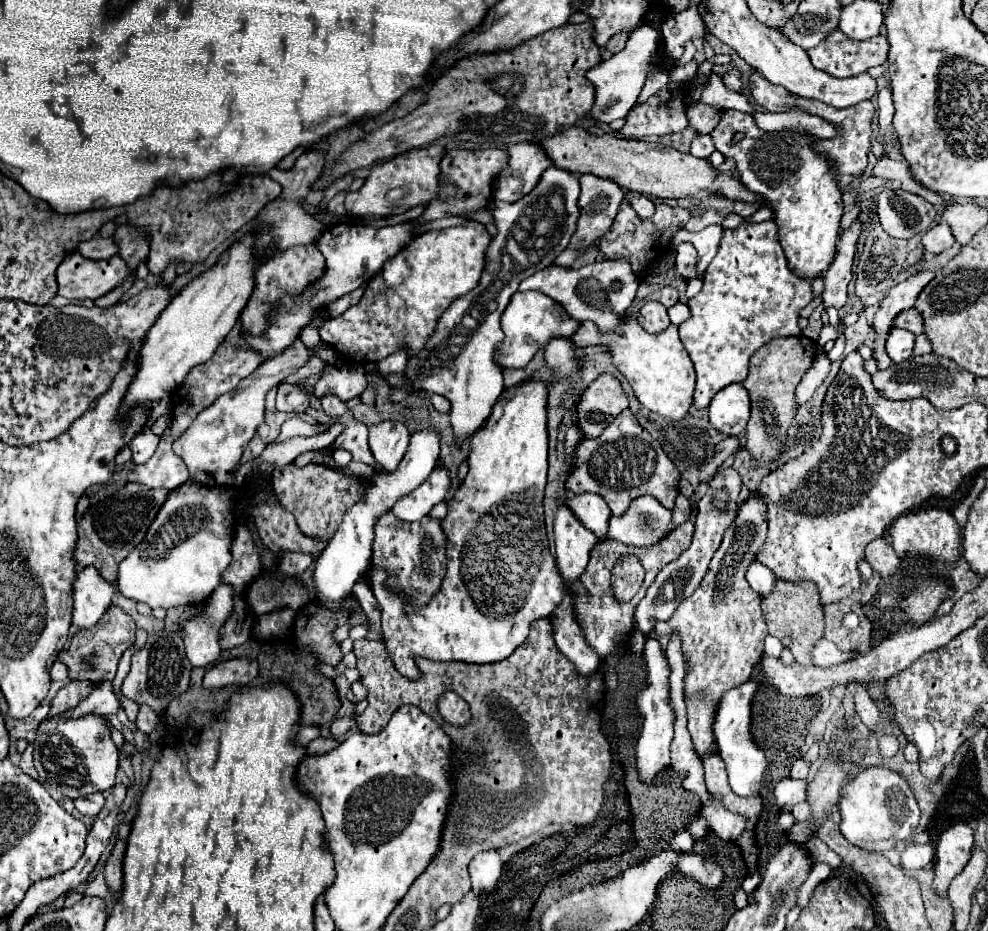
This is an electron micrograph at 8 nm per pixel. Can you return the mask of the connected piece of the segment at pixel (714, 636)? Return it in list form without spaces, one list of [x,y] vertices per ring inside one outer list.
[[[757,490],[739,506],[737,518],[725,530],[723,542],[717,548],[709,572],[701,580],[699,588],[691,598],[679,604],[675,614],[667,622],[659,622],[655,632],[659,636],[677,634],[683,644],[683,656],[687,660],[687,678],[685,678],[685,702],[689,712],[689,732],[697,752],[703,758],[707,790],[723,798],[723,804],[741,812],[743,816],[759,816],[763,810],[760,797],[743,798],[731,792],[727,782],[727,768],[719,752],[715,752],[715,734],[713,722],[719,700],[731,688],[743,684],[751,674],[755,664],[763,656],[763,640],[769,634],[765,616],[761,610],[761,596],[755,592],[747,580],[747,568],[757,560],[757,550],[765,544],[767,538],[767,504]]]

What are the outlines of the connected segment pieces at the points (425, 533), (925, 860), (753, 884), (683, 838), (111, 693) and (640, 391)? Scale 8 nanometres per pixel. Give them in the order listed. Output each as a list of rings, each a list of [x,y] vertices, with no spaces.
[[[391,510],[385,512],[375,522],[375,540],[373,540],[373,558],[371,568],[387,572],[385,588],[391,594],[407,596],[407,610],[421,610],[433,594],[439,592],[441,580],[445,578],[445,532],[441,528],[441,520],[423,516],[419,522],[399,520]]]
[[[909,844],[901,852],[901,866],[903,868],[925,868],[935,856],[935,848],[931,844]]]
[[[759,870],[752,871],[748,874],[743,881],[742,889],[747,893],[751,894],[761,882],[761,873]]]
[[[681,832],[679,836],[675,836],[671,842],[669,842],[669,848],[677,848],[677,850],[691,850],[695,844],[693,836],[689,832]]]
[[[99,682],[87,700],[83,700],[75,710],[71,710],[71,716],[85,716],[87,712],[99,712],[101,716],[111,716],[121,710],[121,702],[115,694],[113,682]]]
[[[631,314],[627,320],[619,324],[617,332],[609,334],[599,334],[599,330],[591,322],[583,322],[579,330],[573,334],[573,342],[577,346],[607,346],[613,352],[613,364],[625,374],[637,400],[647,410],[667,416],[671,420],[683,420],[689,414],[695,394],[695,370],[687,350],[679,340],[677,326],[669,326],[661,334],[649,334],[637,326],[637,318]]]

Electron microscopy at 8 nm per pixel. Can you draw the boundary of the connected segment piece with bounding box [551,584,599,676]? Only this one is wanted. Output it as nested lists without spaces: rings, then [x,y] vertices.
[[[569,584],[565,586],[567,586],[567,596],[563,598],[563,604],[555,612],[551,612],[551,622],[555,630],[553,638],[561,654],[569,658],[579,674],[587,676],[595,672],[599,656],[583,638],[583,632],[573,614],[573,596],[569,592]]]

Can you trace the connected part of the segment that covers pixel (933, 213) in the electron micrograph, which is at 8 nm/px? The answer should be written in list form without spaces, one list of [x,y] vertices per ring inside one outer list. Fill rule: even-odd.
[[[885,188],[877,200],[877,216],[891,238],[907,240],[927,232],[937,218],[937,210],[921,196]]]

